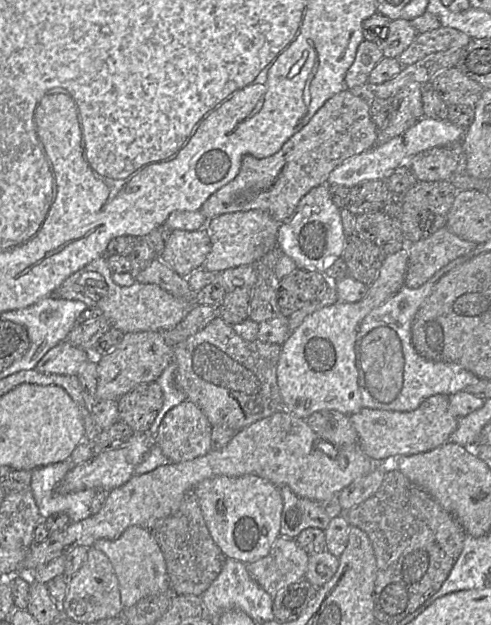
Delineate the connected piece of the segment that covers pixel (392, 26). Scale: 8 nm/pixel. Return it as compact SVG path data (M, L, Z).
M398 18L389 23L388 31L384 31L384 40L377 44L384 57L398 58L418 34L410 21Z

